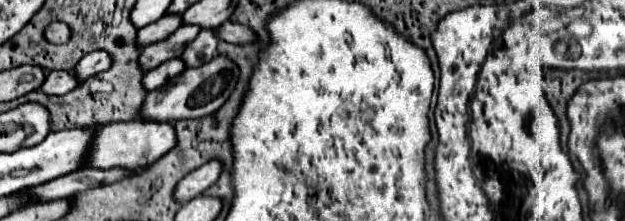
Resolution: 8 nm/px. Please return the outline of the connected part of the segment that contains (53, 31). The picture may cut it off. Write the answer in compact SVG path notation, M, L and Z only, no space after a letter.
M55 21L55 23L45 27L45 39L49 43L65 43L65 41L69 41L69 37L71 37L71 31L65 23Z

